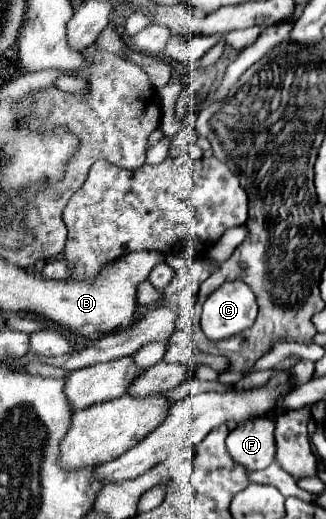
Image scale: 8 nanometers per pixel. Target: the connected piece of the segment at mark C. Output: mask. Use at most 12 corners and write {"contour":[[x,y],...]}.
{"contour":[[243,281],[223,283],[203,304],[211,341],[249,329],[257,301]]}

